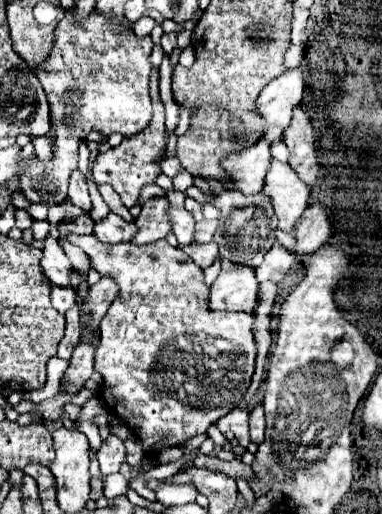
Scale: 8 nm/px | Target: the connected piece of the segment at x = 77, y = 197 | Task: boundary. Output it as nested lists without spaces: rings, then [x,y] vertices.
[[[76,169],[70,177],[70,189],[68,189],[68,199],[84,209],[84,211],[90,211],[92,209],[92,201],[90,201],[90,195],[88,195],[88,187],[86,187],[86,181],[82,177],[82,173]]]

